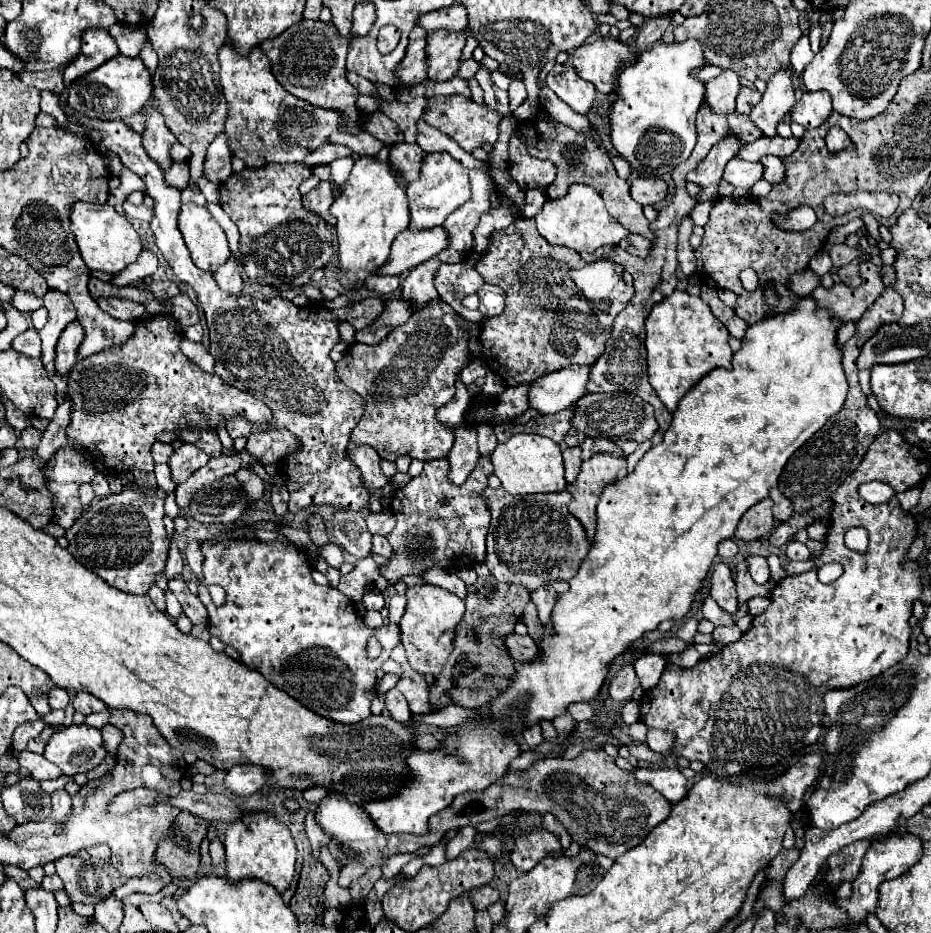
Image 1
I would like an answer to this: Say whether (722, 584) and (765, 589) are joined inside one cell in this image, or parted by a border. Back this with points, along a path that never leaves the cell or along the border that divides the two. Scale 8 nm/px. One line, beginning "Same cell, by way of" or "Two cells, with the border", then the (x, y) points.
Two cells, with the border (734, 576), (733, 579), (735, 580), (735, 587), (737, 590), (737, 603), (739, 604), (739, 607)

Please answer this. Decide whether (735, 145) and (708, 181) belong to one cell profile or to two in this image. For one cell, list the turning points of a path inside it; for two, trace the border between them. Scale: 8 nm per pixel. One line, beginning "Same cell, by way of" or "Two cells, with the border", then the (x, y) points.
Same cell, by way of (721, 163)

